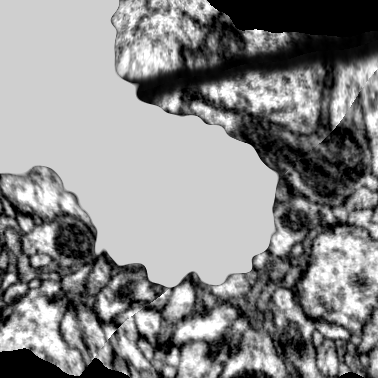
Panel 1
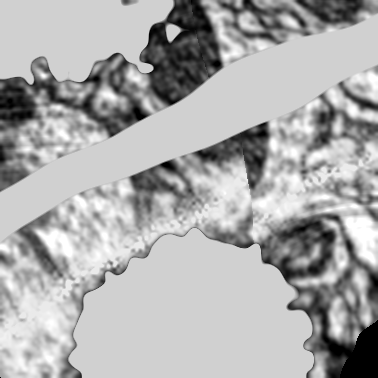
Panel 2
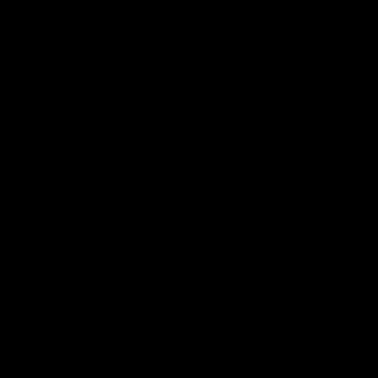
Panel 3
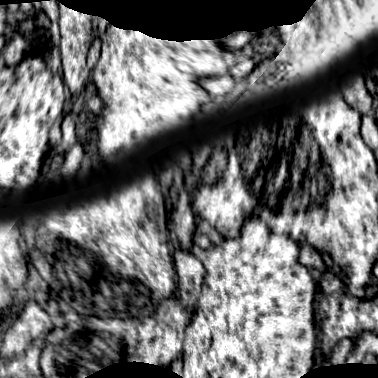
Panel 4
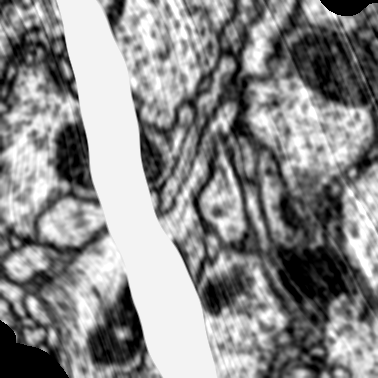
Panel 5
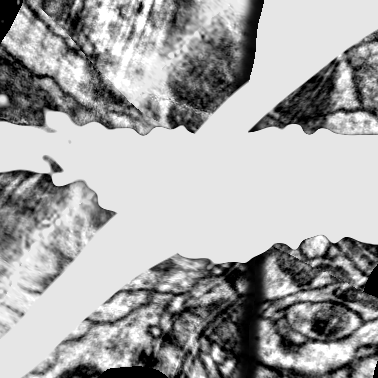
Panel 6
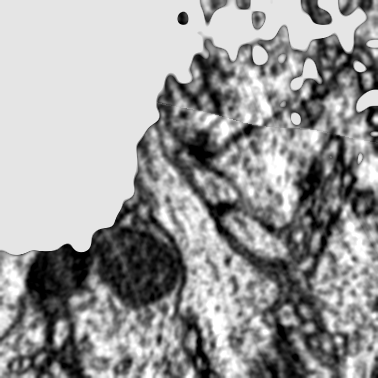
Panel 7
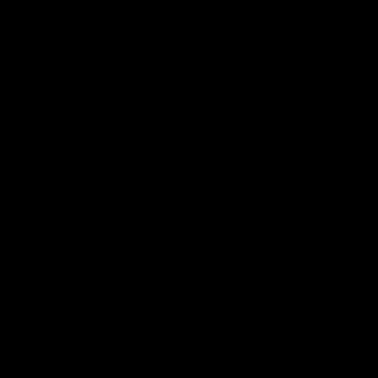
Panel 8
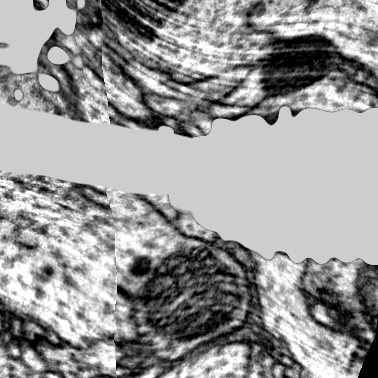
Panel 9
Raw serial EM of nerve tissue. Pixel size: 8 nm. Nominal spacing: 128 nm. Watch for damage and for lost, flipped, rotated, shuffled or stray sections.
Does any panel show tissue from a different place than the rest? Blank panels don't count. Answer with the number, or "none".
6

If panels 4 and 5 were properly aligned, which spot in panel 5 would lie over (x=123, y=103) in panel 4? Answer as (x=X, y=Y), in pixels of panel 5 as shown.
(x=232, y=340)

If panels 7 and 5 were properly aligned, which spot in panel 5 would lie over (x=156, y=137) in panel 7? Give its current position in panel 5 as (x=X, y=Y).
(x=202, y=132)

